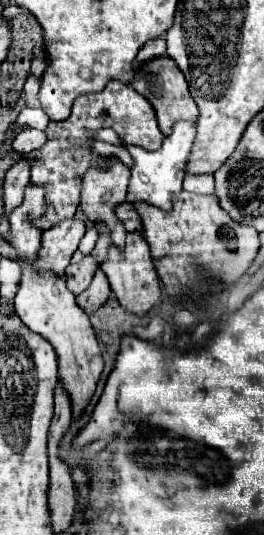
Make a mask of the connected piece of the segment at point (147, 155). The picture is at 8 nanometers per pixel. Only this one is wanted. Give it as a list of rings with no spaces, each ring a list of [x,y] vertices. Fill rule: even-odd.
[[[180,121],[174,125],[172,135],[164,139],[162,147],[156,151],[146,151],[142,147],[132,147],[132,145],[124,145],[130,155],[134,157],[136,165],[134,165],[134,175],[130,177],[130,189],[128,189],[128,201],[136,203],[136,201],[144,201],[150,203],[158,209],[172,209],[172,197],[176,193],[182,191],[182,179],[184,179],[184,169],[186,169],[186,161],[192,149],[196,137],[196,125],[190,121]]]

